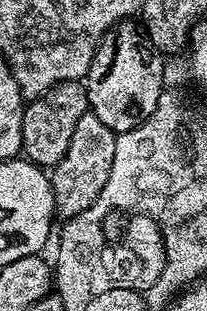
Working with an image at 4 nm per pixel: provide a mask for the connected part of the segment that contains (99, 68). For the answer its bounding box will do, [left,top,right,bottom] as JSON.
[83,20,167,135]

